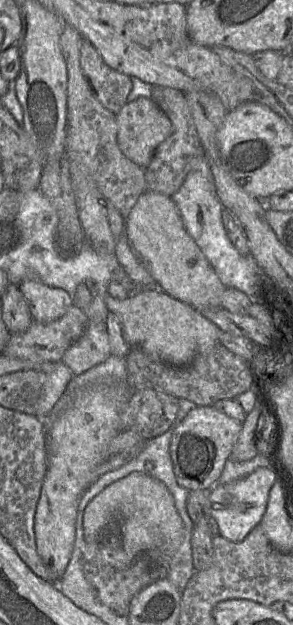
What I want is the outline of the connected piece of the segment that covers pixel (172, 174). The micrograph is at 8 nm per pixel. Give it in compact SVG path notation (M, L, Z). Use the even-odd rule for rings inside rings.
M153 86L152 99L171 120L172 133L157 147L150 165L145 169L146 187L147 191L172 197L192 168L202 163L205 151L184 92L170 87Z

